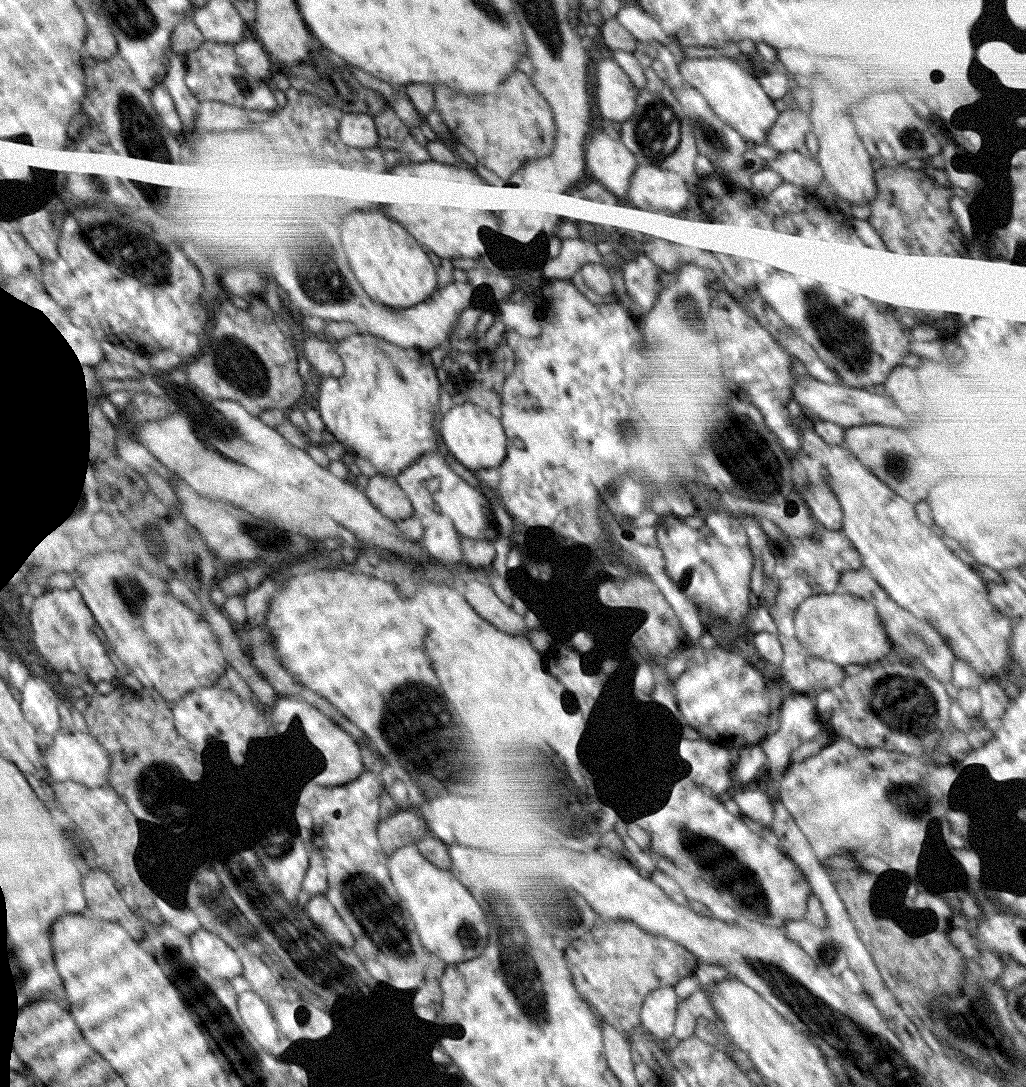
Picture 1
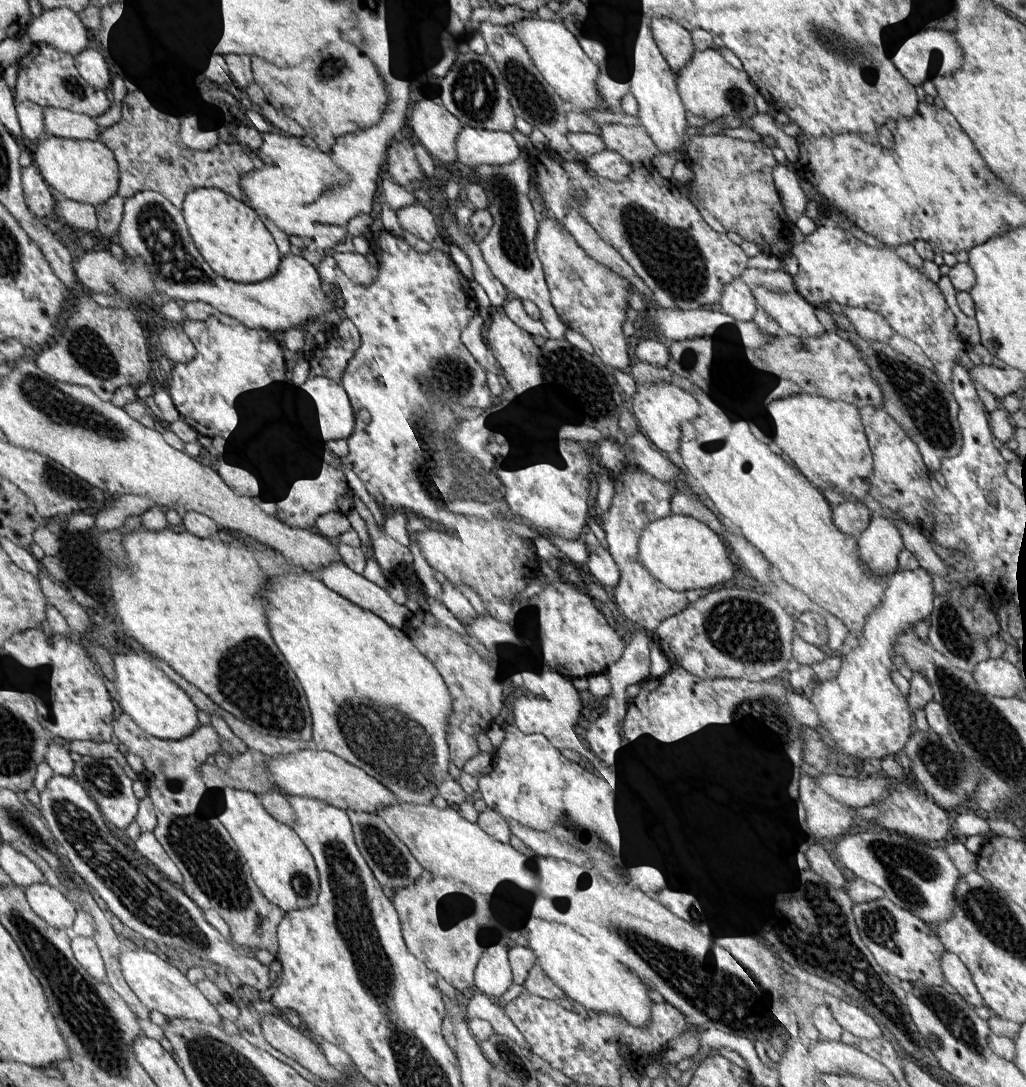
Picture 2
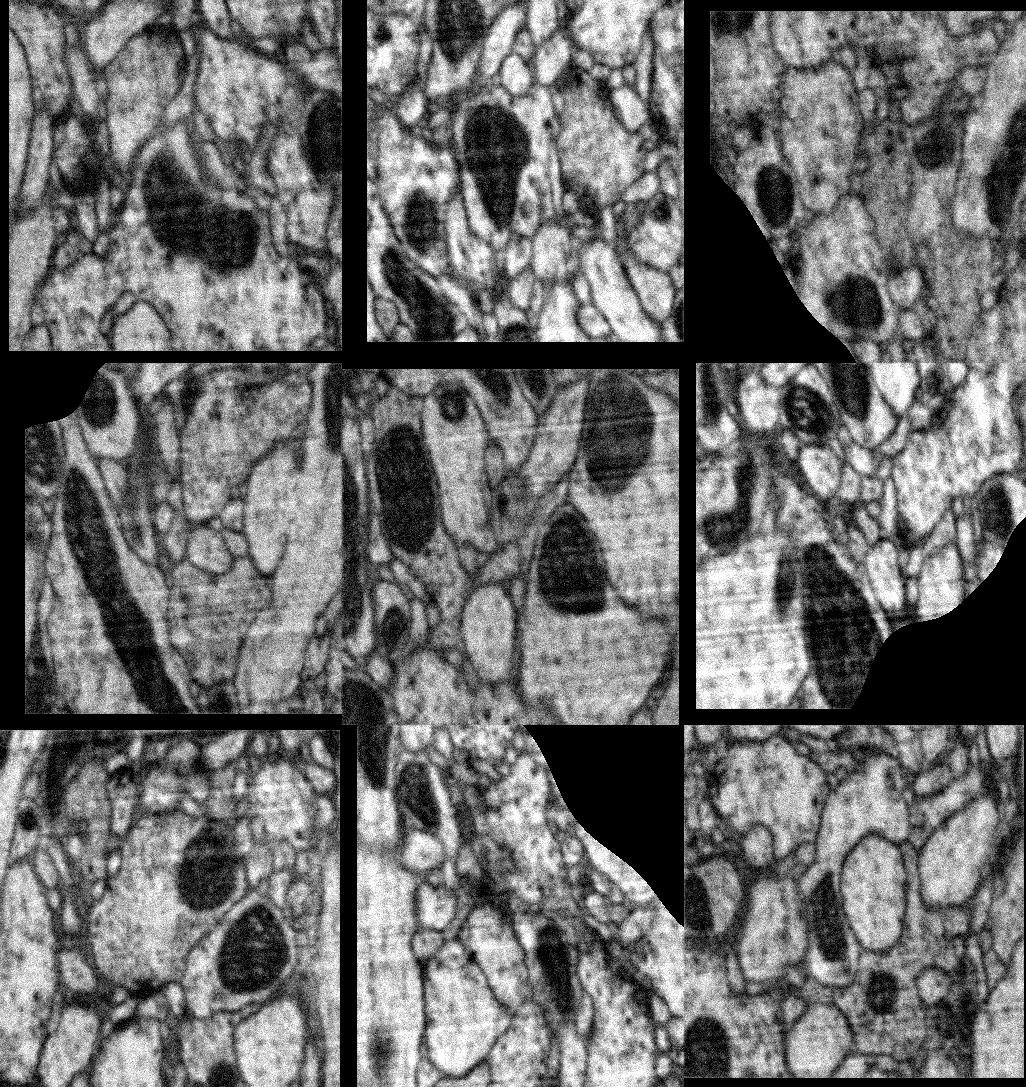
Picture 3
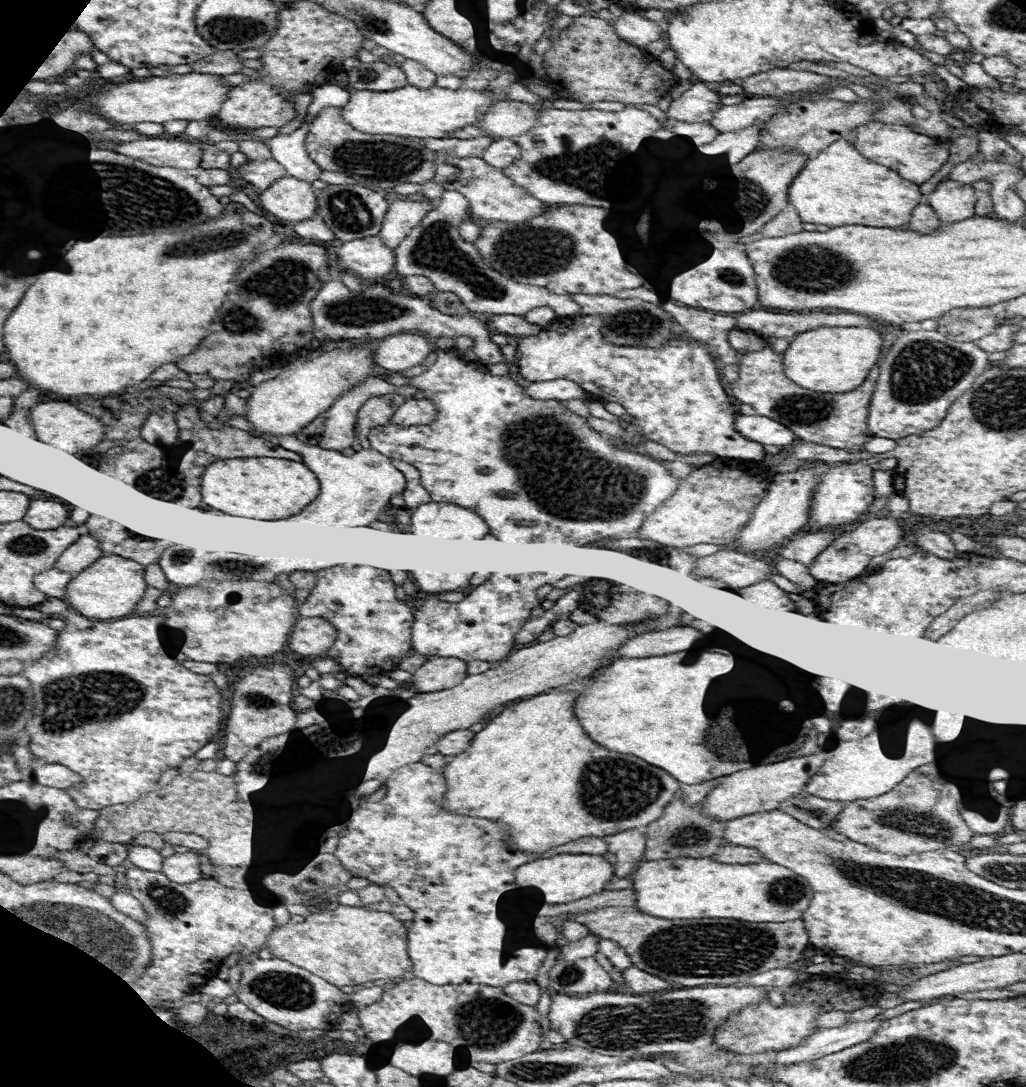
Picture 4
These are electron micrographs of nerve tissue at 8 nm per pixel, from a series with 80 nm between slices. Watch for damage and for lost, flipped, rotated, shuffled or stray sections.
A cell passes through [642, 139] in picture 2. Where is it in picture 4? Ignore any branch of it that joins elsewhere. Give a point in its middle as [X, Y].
[508, 119]

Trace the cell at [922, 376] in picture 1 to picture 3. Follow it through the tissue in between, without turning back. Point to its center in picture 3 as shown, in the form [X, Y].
[541, 22]

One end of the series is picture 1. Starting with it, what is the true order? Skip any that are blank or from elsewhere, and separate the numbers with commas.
1, 2, 3, 4

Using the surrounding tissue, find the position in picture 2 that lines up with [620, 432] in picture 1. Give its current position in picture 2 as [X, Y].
[448, 369]

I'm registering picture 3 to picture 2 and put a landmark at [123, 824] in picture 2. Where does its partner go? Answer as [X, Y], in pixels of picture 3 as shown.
[373, 580]

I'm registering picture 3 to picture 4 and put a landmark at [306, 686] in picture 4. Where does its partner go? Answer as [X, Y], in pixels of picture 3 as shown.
[709, 847]

